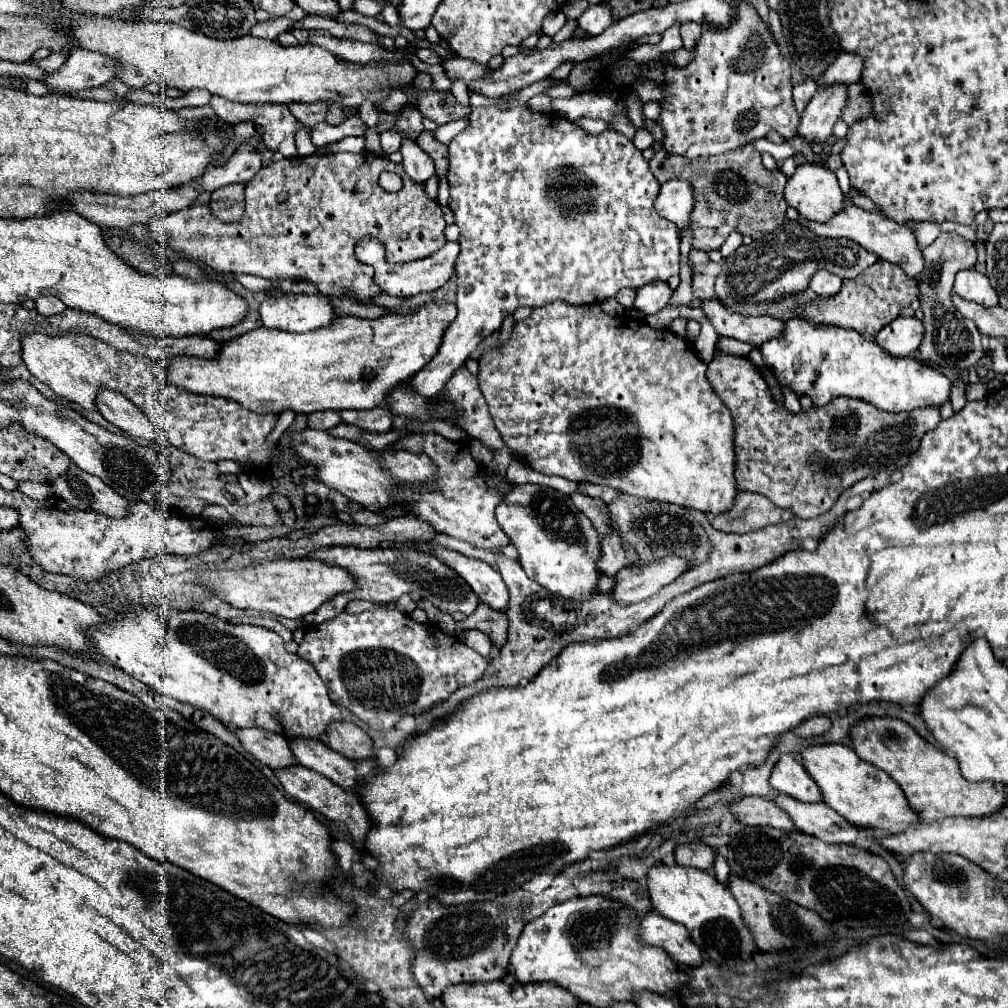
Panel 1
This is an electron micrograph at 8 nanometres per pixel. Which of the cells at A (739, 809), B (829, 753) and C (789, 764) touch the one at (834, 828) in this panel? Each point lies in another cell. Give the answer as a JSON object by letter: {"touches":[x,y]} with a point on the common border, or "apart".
{"A":{"touches":[786,812]},"B":{"touches":[842,816]},"C":{"touches":[799,800]}}

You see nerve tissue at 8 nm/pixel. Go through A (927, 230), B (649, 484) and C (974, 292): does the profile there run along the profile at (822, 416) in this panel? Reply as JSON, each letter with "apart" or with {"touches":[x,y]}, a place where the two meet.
{"A":"apart","B":{"touches":[732,420]},"C":"apart"}

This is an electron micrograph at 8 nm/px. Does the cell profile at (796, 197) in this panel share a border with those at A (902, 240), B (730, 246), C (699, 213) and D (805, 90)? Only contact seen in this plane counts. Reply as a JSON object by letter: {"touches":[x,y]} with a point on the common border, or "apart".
{"A":{"touches":[827,220]},"B":"apart","C":{"touches":[783,193]},"D":"apart"}

